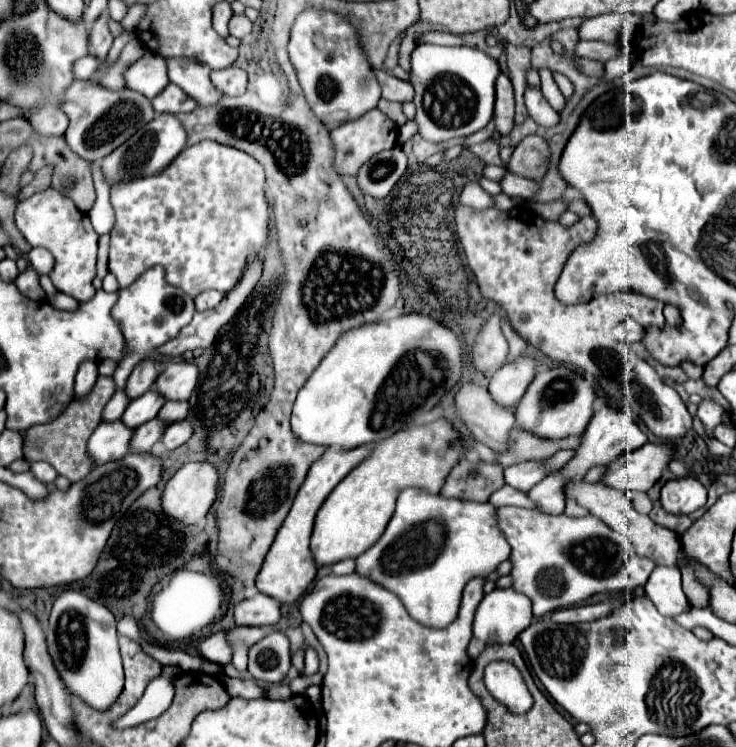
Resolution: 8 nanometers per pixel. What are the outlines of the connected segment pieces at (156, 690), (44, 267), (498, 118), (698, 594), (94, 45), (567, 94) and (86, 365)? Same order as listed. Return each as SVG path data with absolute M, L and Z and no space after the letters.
M165 666L163 674L149 682L141 700L127 714L113 722L113 728L127 730L127 728L135 728L139 724L145 724L149 720L159 718L171 706L173 692L175 692L173 690L173 678L177 676L177 672L179 672L179 668Z
M33 248L29 252L29 260L39 274L49 274L53 270L53 254L45 248Z
M501 72L495 84L497 98L495 98L495 124L501 136L507 136L513 130L513 86L511 80Z
M681 568L681 574L683 574L683 592L685 592L687 600L693 606L707 606L709 604L709 588L697 580L695 570Z
M103 12L89 32L89 54L105 58L113 44L113 34L109 32L109 14Z
M557 72L553 73L553 77L564 97L569 99L574 93L574 87L570 80L566 76Z
M85 360L81 366L79 366L79 372L77 372L77 378L75 378L75 396L85 396L91 392L93 384L97 382L97 362L95 360Z

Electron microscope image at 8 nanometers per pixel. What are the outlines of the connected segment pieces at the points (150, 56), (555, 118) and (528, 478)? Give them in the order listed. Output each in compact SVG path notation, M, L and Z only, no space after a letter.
M147 52L143 58L133 62L125 70L123 78L125 78L127 88L133 88L135 92L149 96L151 100L153 96L157 96L157 92L161 92L161 88L165 88L165 84L169 84L165 58L159 54Z
M527 88L525 92L525 104L527 104L527 112L529 116L543 128L551 128L559 124L559 112L555 112L549 102L543 98L541 90L535 88Z
M521 462L521 464L513 464L505 468L505 482L513 488L521 488L521 490L531 490L537 482L541 482L545 478L545 468L541 468L541 464L533 464L533 462Z

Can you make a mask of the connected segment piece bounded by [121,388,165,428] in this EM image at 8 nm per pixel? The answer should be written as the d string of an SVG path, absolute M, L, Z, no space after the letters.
M151 388L151 390L145 392L143 396L131 400L131 404L129 404L129 408L125 410L125 414L121 416L121 420L123 420L125 424L129 424L129 428L139 428L141 424L145 424L145 422L149 422L151 418L155 418L163 404L165 404L165 398L163 398L157 390L153 392L153 388Z

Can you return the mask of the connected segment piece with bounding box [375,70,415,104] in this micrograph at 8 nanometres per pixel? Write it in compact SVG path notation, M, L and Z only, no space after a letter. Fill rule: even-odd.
M375 70L375 72L377 72L377 80L379 80L381 88L383 88L383 98L399 102L399 104L413 100L415 90L413 90L413 86L409 82L403 82L403 80L399 80L399 78L383 72L383 70Z

